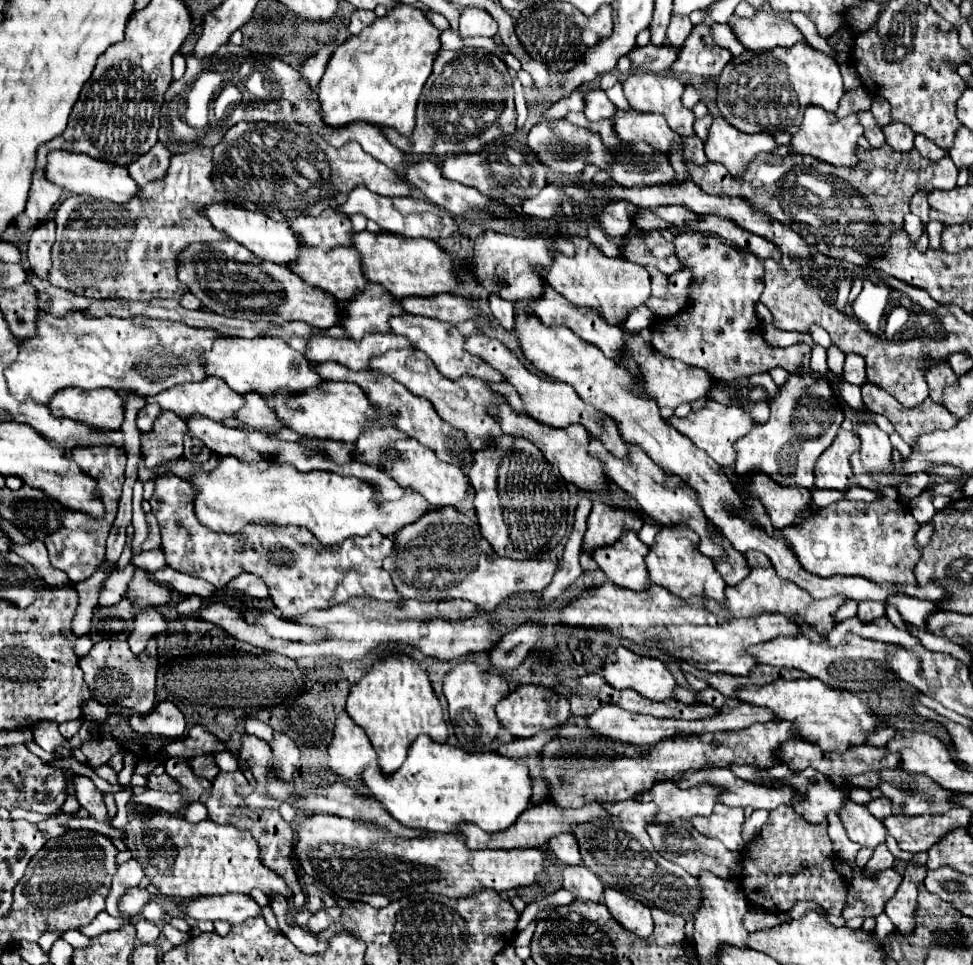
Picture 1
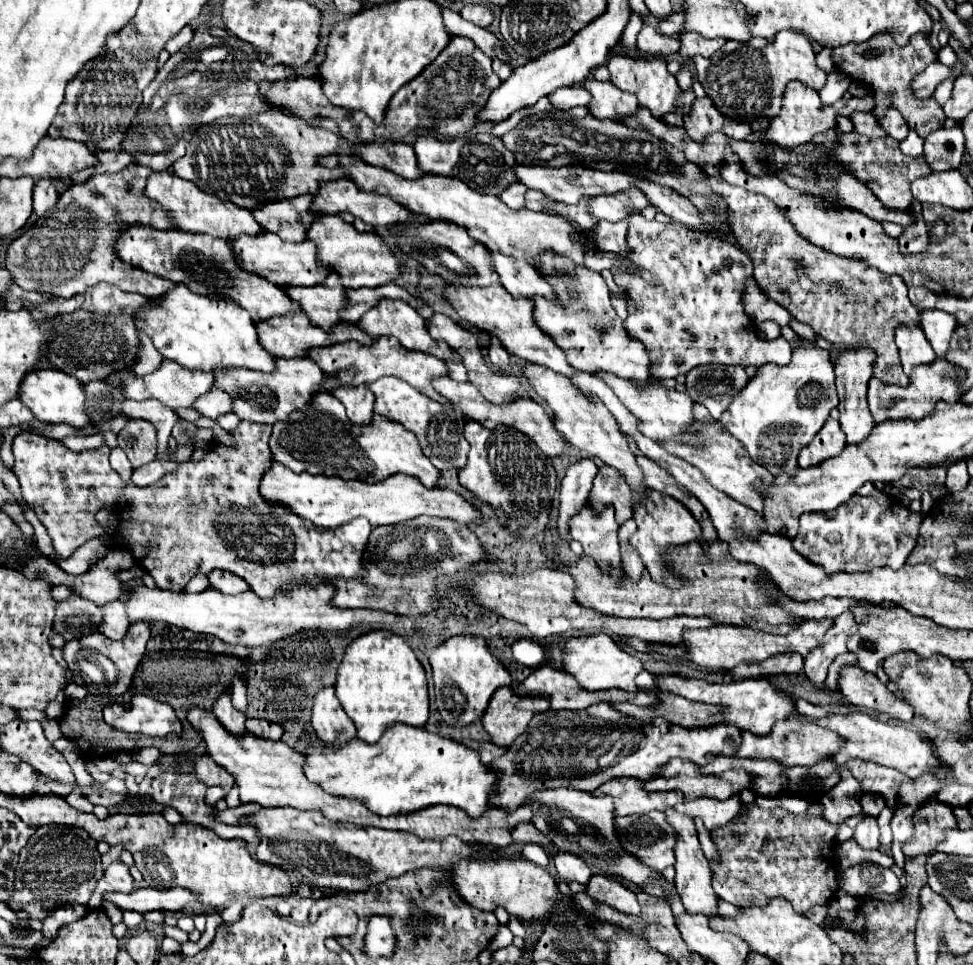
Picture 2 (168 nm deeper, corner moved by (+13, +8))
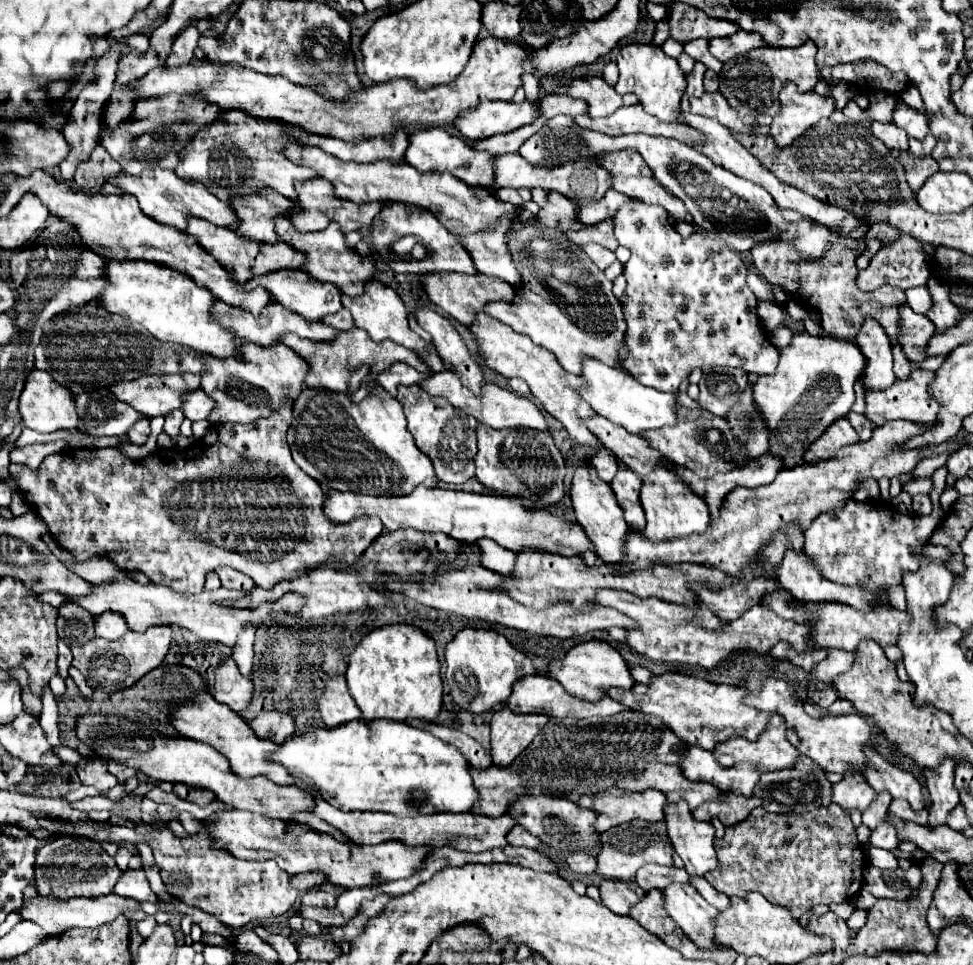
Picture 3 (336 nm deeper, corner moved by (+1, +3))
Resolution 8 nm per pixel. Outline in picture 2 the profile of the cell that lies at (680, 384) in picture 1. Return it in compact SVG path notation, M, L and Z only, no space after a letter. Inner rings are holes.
M547 251L547 255L543 255L539 261L539 273L543 277L547 275L555 295L559 295L559 303L551 303L549 299L533 299L533 319L537 321L537 327L545 331L545 335L551 335L557 347L565 351L567 363L571 367L589 373L609 371L621 379L637 383L639 387L645 387L649 381L653 381L649 375L647 351L623 329L621 319L611 307L609 289L599 273L579 267L577 263L571 263L559 255L551 255L551 251Z

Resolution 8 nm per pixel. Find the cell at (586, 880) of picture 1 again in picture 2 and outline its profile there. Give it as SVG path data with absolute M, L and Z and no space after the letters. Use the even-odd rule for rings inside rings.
M557 853L553 857L555 861L555 867L557 867L557 873L563 881L579 881L579 883L587 883L589 877L591 877L591 869L589 865L573 855L573 853Z

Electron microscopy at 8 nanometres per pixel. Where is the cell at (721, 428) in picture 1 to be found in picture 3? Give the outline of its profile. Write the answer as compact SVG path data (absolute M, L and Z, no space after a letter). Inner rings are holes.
M587 360L583 364L581 376L589 382L589 388L581 392L583 400L591 404L591 408L599 414L609 418L611 422L627 428L631 434L641 436L643 432L651 428L663 428L663 426L675 426L677 420L677 396L669 392L659 392L655 388L647 388L639 384L631 374L625 374L621 368L611 368L607 364L599 364L597 360Z

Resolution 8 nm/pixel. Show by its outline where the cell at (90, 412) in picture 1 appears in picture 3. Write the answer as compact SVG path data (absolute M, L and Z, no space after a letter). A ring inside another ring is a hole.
M33 370L27 376L25 388L23 388L23 394L19 400L19 410L23 416L23 424L37 432L55 432L59 428L77 428L79 426L75 396L71 394L71 390L67 386L59 384L45 370Z

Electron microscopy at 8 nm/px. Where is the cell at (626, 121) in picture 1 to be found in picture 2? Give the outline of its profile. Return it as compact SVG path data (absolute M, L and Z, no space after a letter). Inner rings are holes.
M587 79L583 83L583 87L591 93L591 101L589 101L587 109L597 119L613 119L615 121L617 117L631 115L639 105L635 95L631 95L627 91L619 91L611 81L601 83L595 79Z

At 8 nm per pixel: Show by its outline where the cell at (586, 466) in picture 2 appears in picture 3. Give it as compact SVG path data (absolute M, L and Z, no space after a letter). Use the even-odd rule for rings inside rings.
M609 450L607 452L595 452L589 460L589 466L597 472L597 476L603 482L611 482L615 472L617 472L617 460Z

